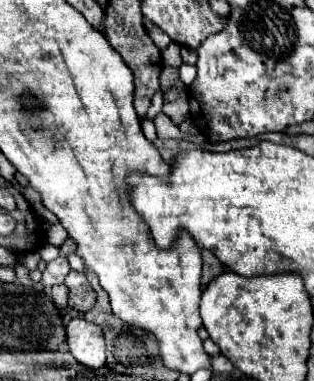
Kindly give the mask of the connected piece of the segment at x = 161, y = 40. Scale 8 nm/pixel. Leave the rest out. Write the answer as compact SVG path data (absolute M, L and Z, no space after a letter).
M145 19L145 29L147 29L147 33L149 33L149 37L153 39L153 43L159 47L159 49L165 49L167 45L169 45L169 35L167 33L163 33L155 23L151 23L149 19Z

